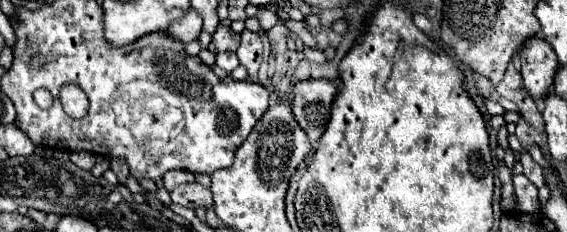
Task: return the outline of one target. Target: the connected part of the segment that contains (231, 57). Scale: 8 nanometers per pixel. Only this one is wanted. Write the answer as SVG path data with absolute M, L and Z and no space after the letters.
M223 52L223 54L217 54L217 62L215 64L219 68L231 72L231 70L235 70L239 66L239 60L237 60L237 56L233 52Z

